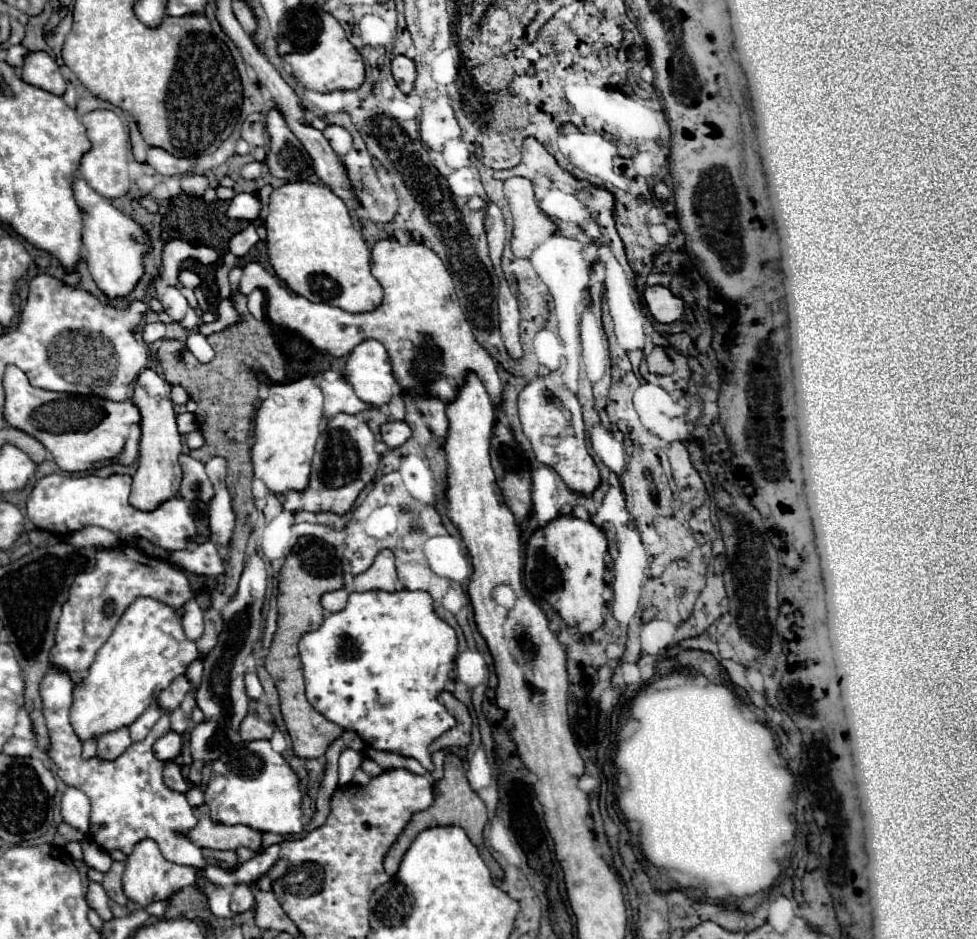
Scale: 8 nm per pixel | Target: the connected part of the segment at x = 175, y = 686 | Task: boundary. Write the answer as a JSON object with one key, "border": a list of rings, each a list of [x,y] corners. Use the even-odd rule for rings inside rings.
{"border":[[[181,675],[177,677],[165,691],[161,691],[161,695],[157,697],[157,707],[161,707],[163,711],[173,711],[181,705],[183,697],[191,691],[191,683]]]}

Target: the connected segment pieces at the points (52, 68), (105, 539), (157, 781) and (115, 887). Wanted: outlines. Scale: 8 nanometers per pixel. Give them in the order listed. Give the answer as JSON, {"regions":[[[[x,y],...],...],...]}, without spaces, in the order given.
{"regions":[[[[29,51],[25,55],[23,81],[55,95],[65,93],[65,79],[61,77],[57,63],[45,51]]],[[[83,527],[69,535],[69,543],[75,547],[113,547],[119,543],[117,535],[101,527]]],[[[43,683],[41,685],[43,697],[43,715],[49,729],[49,757],[55,761],[59,769],[59,779],[83,791],[91,801],[91,825],[89,825],[89,839],[93,839],[101,849],[113,851],[119,849],[123,853],[131,853],[131,849],[143,841],[153,839],[159,843],[167,861],[177,865],[193,865],[205,867],[205,859],[201,849],[195,847],[183,833],[197,825],[197,819],[185,799],[185,795],[169,789],[163,783],[163,767],[165,763],[159,761],[153,753],[153,743],[169,731],[169,715],[163,713],[161,719],[153,725],[149,735],[133,743],[121,757],[115,761],[101,761],[101,759],[83,759],[81,757],[81,741],[73,733],[69,723],[69,705],[71,693],[69,687],[63,689],[57,683]]],[[[115,861],[113,867],[105,873],[105,879],[103,879],[103,889],[107,891],[109,899],[113,899],[117,905],[125,907],[127,905],[127,897],[121,889],[121,877],[123,877],[123,871],[125,871],[125,863],[121,861]]]]}

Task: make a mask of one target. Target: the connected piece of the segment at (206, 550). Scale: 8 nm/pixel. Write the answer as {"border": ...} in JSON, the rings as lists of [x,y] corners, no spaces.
{"border":[[[205,541],[205,543],[197,545],[195,549],[173,551],[169,557],[169,563],[179,569],[191,571],[195,575],[217,577],[223,573],[223,559],[211,541]]]}

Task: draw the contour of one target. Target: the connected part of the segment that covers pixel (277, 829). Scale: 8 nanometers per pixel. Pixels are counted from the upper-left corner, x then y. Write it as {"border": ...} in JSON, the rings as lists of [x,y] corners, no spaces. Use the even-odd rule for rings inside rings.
{"border":[[[245,741],[231,745],[217,761],[211,763],[211,781],[205,791],[205,803],[211,809],[211,819],[225,823],[225,825],[247,825],[257,831],[269,831],[269,833],[301,833],[303,821],[301,821],[301,785],[299,777],[293,771],[293,767],[285,761],[285,757],[277,751],[273,751],[269,741]]]}

